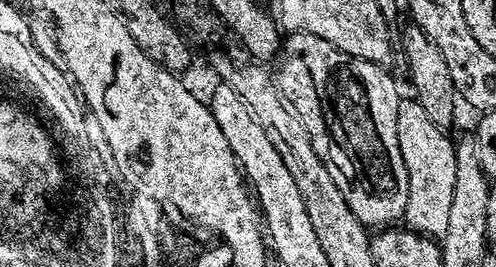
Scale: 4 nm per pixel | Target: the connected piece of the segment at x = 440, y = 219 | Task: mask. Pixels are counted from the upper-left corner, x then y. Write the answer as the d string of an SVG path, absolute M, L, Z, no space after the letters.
M402 97L397 105L395 132L399 132L399 152L407 164L407 208L404 221L418 234L439 240L447 232L451 216L451 196L455 192L455 142L442 127L431 122L416 97Z

